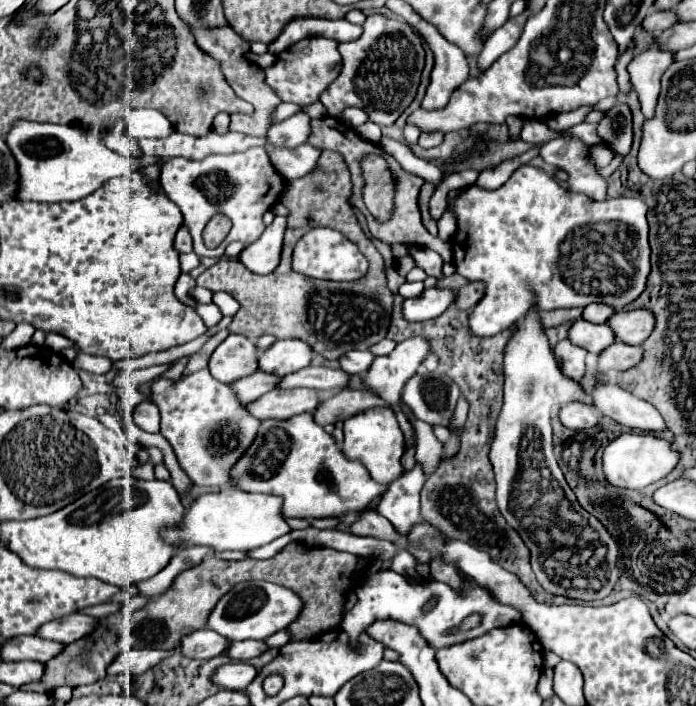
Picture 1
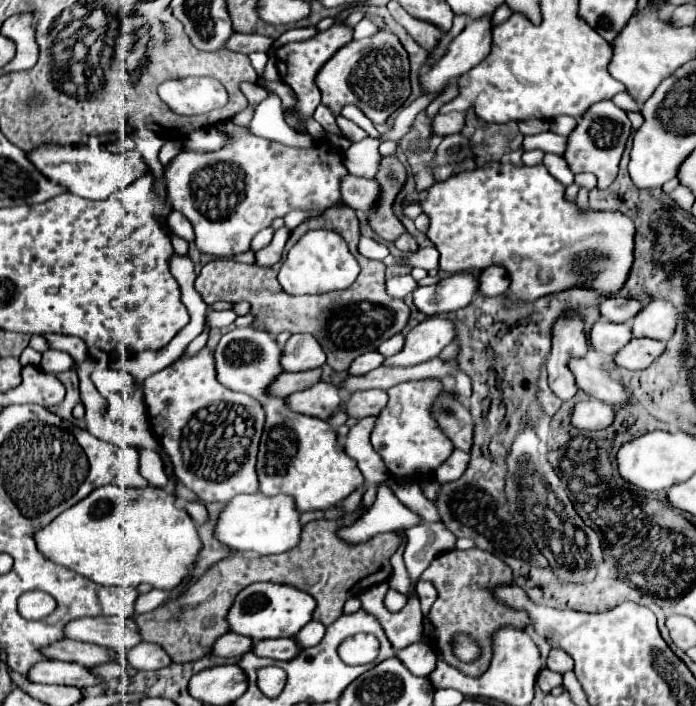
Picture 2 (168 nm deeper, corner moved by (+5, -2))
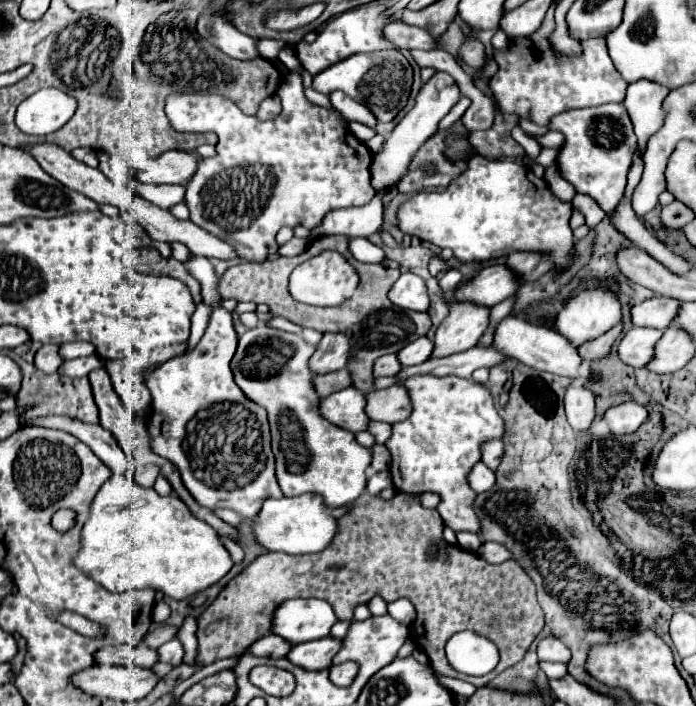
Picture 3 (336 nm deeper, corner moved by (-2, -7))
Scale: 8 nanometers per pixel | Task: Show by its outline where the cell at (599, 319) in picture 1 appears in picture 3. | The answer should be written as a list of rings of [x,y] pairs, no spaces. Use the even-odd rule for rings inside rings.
[[[653,297],[631,307],[631,321],[637,327],[667,329],[679,309],[679,301],[669,297]]]

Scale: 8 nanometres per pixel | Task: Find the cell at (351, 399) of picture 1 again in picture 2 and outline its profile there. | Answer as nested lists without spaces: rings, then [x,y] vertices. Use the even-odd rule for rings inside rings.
[[[362,390],[362,392],[354,392],[350,400],[344,402],[342,406],[352,418],[366,418],[380,414],[386,402],[388,402],[386,390]]]

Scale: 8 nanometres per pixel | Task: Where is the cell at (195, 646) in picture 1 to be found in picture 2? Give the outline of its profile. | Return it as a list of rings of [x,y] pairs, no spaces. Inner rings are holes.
[[[228,632],[228,634],[224,634],[222,638],[216,640],[216,646],[214,646],[212,654],[224,656],[224,658],[238,658],[238,656],[244,656],[246,652],[250,652],[252,646],[254,646],[252,638]]]

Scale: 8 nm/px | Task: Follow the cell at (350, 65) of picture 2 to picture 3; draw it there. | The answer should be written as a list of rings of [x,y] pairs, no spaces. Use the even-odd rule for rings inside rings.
[[[387,49],[387,51],[373,51],[373,53],[359,53],[351,55],[335,65],[331,65],[327,71],[321,71],[319,75],[313,77],[313,89],[331,95],[333,91],[343,91],[357,103],[365,105],[377,121],[389,123],[395,119],[395,115],[407,105],[409,93],[413,85],[413,69],[409,61],[401,55],[399,49]]]

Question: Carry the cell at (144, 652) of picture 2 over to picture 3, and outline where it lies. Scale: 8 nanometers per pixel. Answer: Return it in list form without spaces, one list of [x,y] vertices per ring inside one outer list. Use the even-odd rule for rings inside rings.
[[[171,639],[167,643],[163,643],[163,647],[157,649],[157,655],[159,655],[159,661],[163,663],[171,663],[171,665],[181,665],[183,663],[183,647],[177,639]]]

